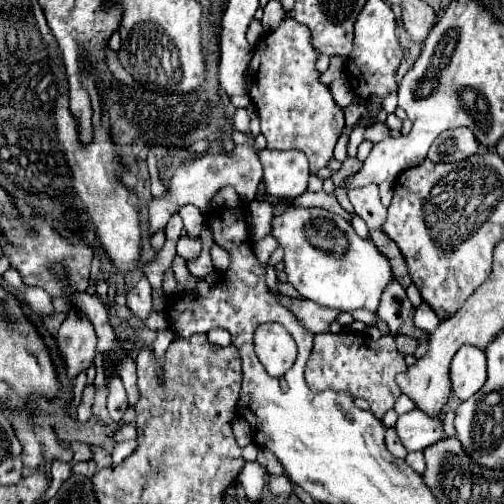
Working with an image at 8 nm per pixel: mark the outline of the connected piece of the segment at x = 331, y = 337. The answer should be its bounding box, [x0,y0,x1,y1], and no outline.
[306,332,406,420]

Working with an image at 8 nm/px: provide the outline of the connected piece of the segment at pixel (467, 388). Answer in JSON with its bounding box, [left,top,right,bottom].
[450,346,486,400]

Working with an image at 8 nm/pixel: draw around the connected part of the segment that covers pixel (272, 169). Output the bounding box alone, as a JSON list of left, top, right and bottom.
[260,150,308,198]

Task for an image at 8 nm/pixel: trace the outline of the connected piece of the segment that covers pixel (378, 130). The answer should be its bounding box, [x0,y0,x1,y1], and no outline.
[364,122,390,142]

